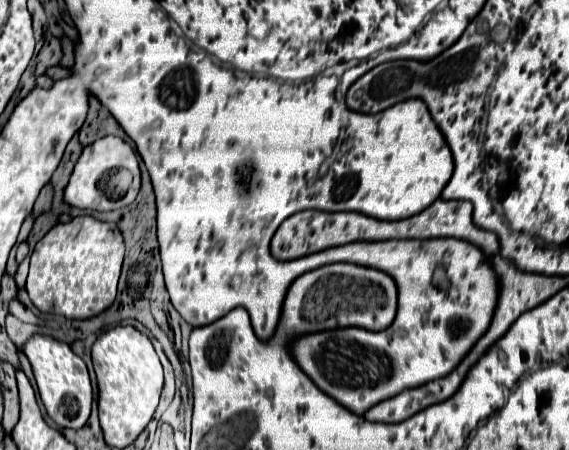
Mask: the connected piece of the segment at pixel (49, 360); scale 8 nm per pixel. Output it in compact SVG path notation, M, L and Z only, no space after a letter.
M33 334L25 342L23 352L27 354L33 366L37 388L49 418L57 422L57 426L61 428L81 428L91 414L91 402L93 402L93 388L85 362L77 354L73 354L69 344L43 334Z

